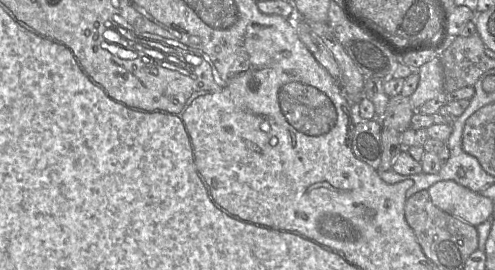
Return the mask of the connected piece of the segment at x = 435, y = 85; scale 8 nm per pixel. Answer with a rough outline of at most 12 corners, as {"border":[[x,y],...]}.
{"border":[[435,57],[418,69],[409,97],[414,110],[443,92],[443,70]]}

